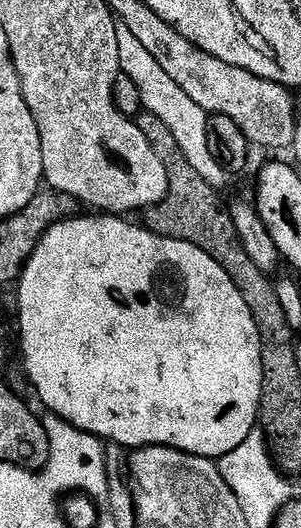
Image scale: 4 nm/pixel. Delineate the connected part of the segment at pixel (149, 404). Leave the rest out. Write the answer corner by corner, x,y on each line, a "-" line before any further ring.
85,213
79,214
73,219
65,219
56,225
52,225
40,237
36,249
28,257
28,261
22,266
22,276
18,278
16,290
18,290
18,347
22,350
22,367
26,370
26,375
30,378
30,383
34,386
34,391
38,394
38,399
47,407
50,415
58,415
64,421
76,425
76,429
92,433
110,445
117,445
122,449
137,449
140,447
174,447
177,451
192,453
196,457
213,459
215,461
223,459
232,449
244,445
244,437
256,429
259,422
258,410
260,409
260,393
262,392
262,354
260,353
260,333
256,329
256,321
252,317
252,309
244,302
244,297
240,297
240,289
224,273
224,269
204,249
196,249
196,245
188,245
188,241
176,241
175,239
165,239
154,234
145,226
137,227
134,223
129,223
129,218
111,215
109,213

